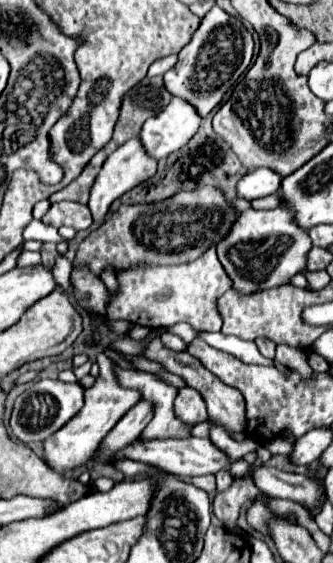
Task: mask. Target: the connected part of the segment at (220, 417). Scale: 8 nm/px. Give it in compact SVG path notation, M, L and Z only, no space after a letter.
M154 338L154 340L148 342L148 346L144 348L144 352L142 352L140 356L148 358L148 360L152 360L152 362L162 364L168 372L180 376L180 378L186 382L188 388L194 388L196 392L200 392L200 396L202 396L204 402L206 402L208 418L210 418L214 424L224 426L230 434L232 434L232 432L244 432L244 430L246 430L246 410L244 410L246 404L244 404L242 394L240 394L236 388L230 388L230 386L226 386L224 382L220 382L210 370L206 370L204 366L200 366L200 362L198 362L194 356L190 356L186 350L182 350L182 352L168 350L166 346L162 346L160 338Z

